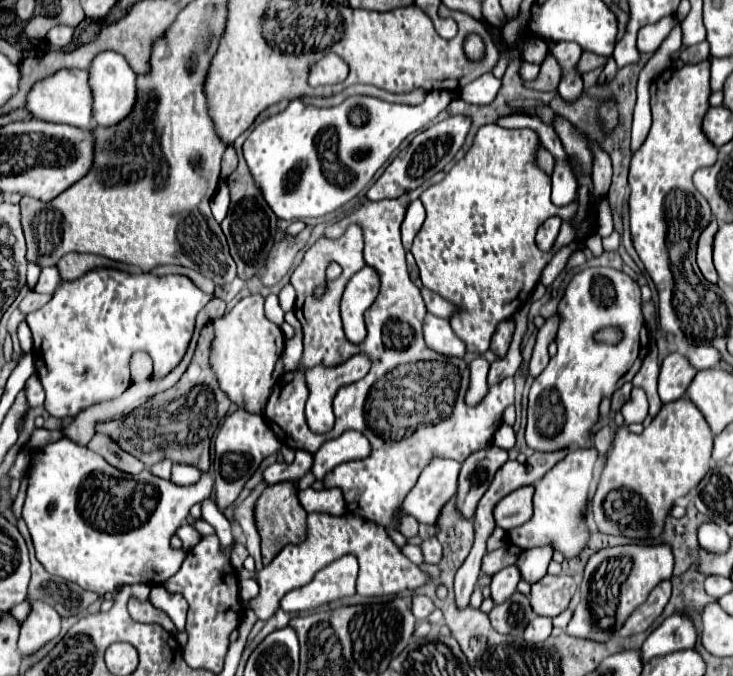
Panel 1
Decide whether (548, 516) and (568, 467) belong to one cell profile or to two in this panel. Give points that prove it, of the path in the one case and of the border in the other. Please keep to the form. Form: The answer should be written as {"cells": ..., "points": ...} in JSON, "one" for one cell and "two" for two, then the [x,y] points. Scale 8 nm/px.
{"cells":"one","points":[[545,510],[561,476]]}

